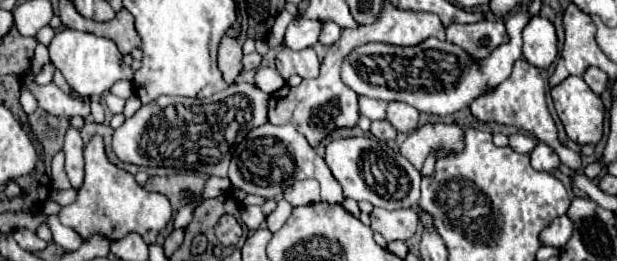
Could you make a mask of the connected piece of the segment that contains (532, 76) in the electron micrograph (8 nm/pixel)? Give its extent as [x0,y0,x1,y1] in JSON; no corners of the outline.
[470,59,562,153]

